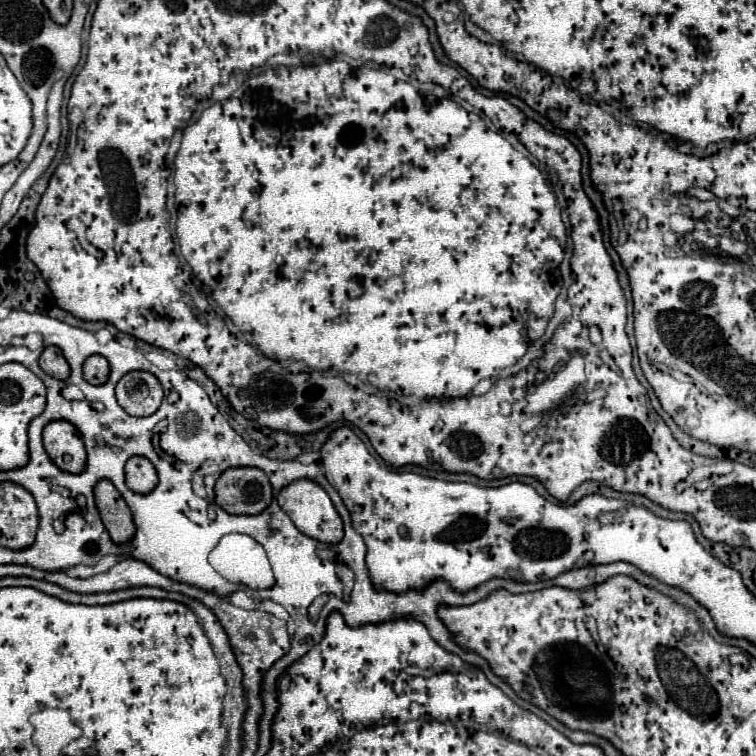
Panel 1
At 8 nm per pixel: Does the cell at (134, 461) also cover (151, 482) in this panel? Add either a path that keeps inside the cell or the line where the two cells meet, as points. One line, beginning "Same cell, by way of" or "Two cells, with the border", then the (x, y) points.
Same cell, by way of (131, 467), (148, 483)

